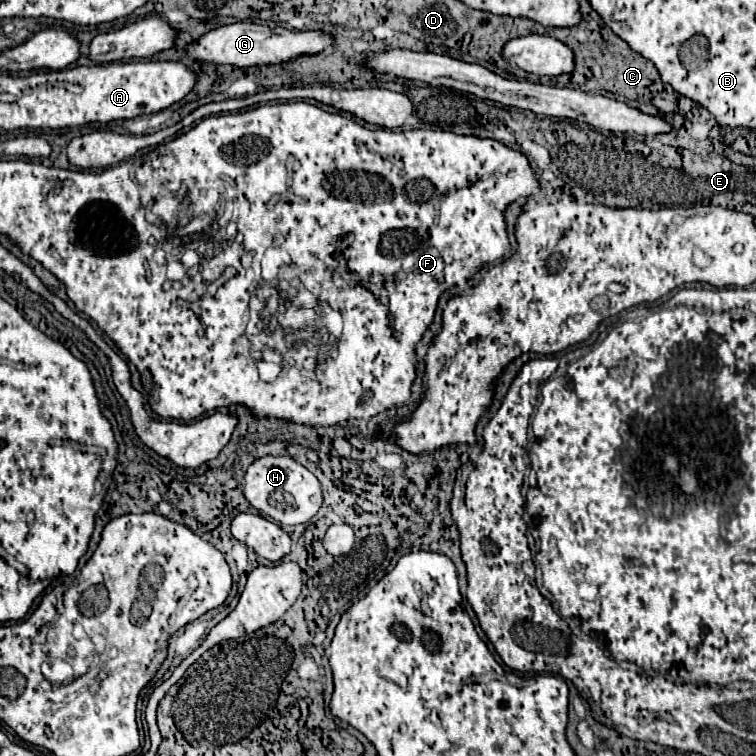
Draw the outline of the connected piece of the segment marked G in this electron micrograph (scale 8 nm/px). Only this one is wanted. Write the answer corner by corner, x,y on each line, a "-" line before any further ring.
233,23
209,31
197,43
187,47
187,53
205,63
221,63
235,67
253,67
253,65
279,65
287,63
299,55
319,55
327,49
333,49
335,37
327,31
289,31
285,27
267,27
257,23

